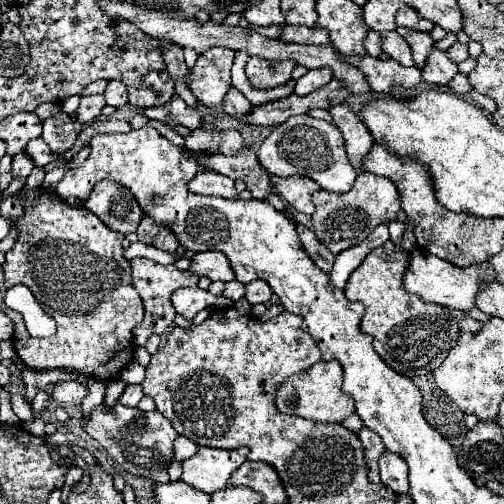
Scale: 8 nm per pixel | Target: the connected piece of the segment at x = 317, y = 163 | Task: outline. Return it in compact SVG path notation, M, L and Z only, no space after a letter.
M291 116L277 126L259 148L259 162L269 174L287 178L291 174L313 178L327 192L349 192L355 182L355 170L351 168L341 132L323 120L311 116Z

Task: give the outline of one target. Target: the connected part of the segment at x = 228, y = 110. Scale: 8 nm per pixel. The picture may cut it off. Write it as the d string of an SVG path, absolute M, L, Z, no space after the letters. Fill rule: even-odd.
M231 88L231 92L227 94L227 100L223 102L223 110L225 110L225 114L229 114L231 118L241 120L241 118L245 118L247 114L251 114L253 104L251 104L237 88Z

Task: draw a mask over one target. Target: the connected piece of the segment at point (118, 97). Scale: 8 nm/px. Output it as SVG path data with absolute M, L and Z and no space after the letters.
M119 80L109 82L103 96L109 106L115 106L115 108L127 106L127 88L123 88L123 84L119 84Z

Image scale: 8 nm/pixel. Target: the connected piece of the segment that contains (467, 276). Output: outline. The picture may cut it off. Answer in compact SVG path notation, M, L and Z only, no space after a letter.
M417 248L411 252L411 264L409 264L409 270L407 270L403 282L405 282L407 292L417 294L427 302L435 302L435 304L443 304L449 308L469 312L471 308L475 308L475 298L481 292L481 288L489 282L495 282L495 280L497 280L497 274L489 262L483 262L481 268L479 266L459 268L459 266L453 266L451 262L445 262L445 260L439 260L437 256L431 256L423 248Z

